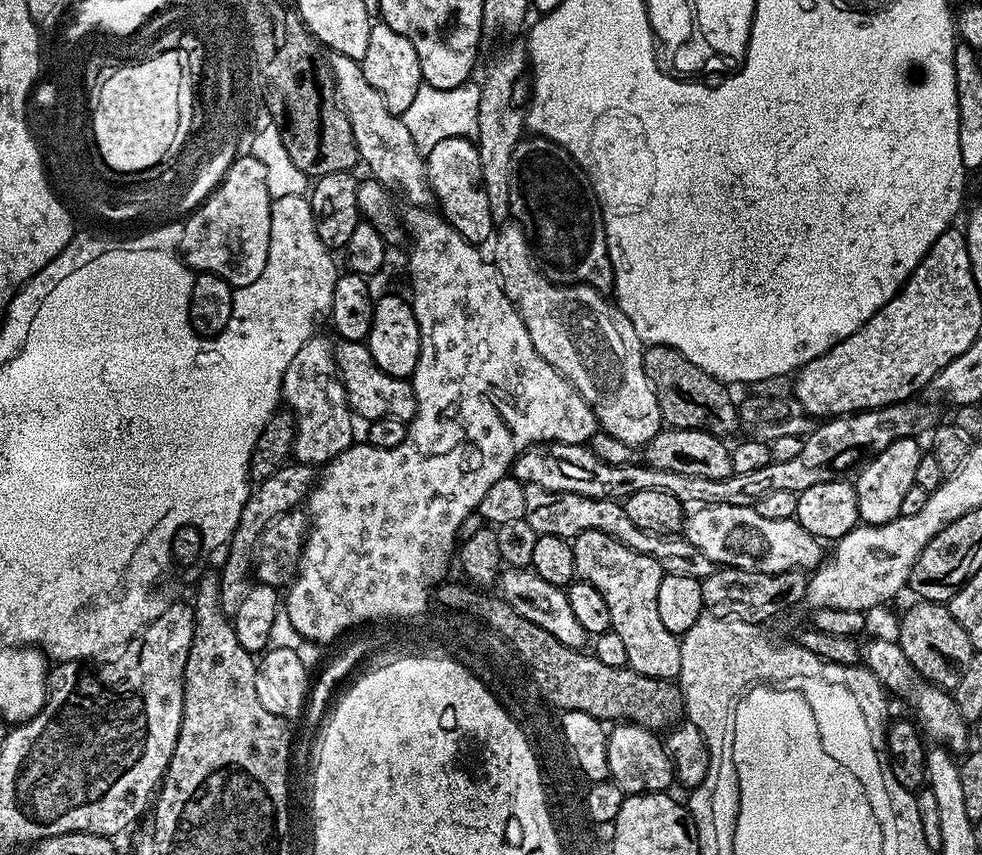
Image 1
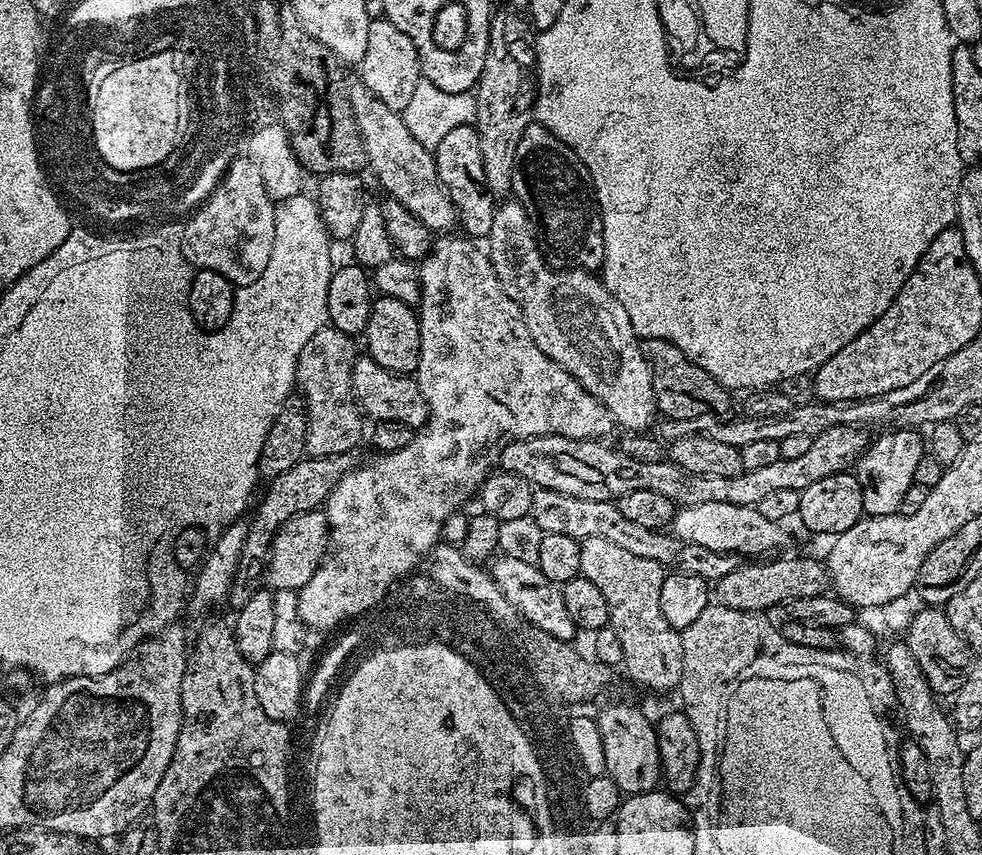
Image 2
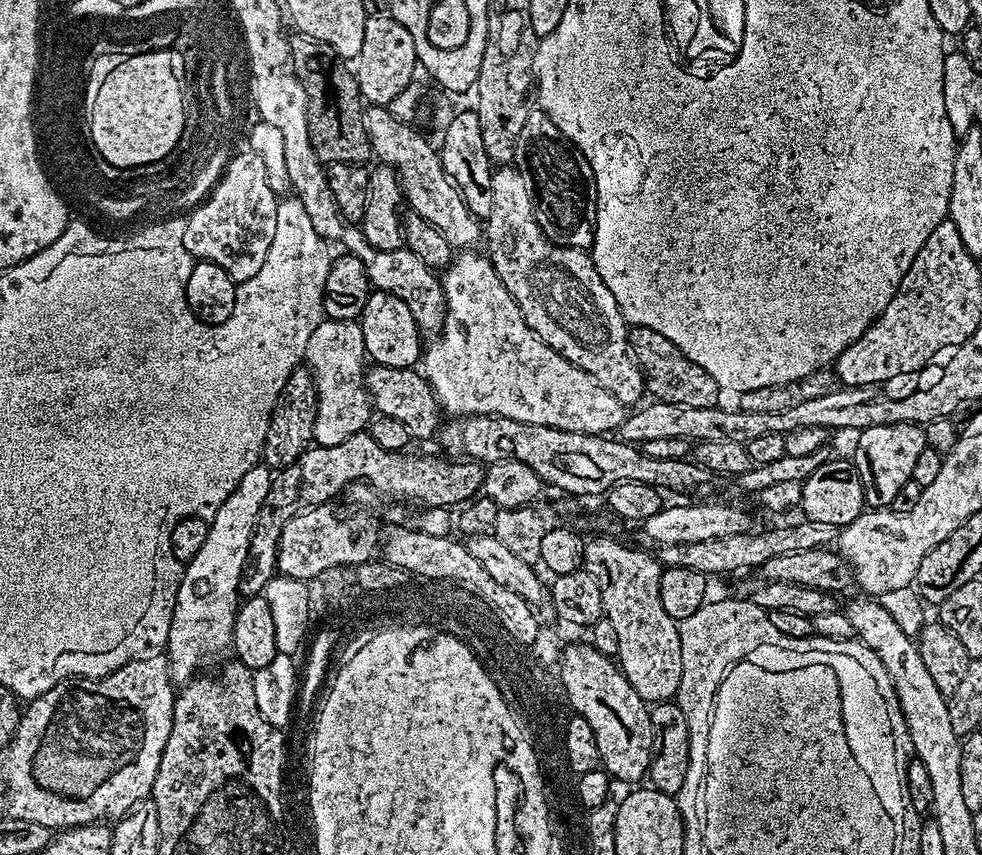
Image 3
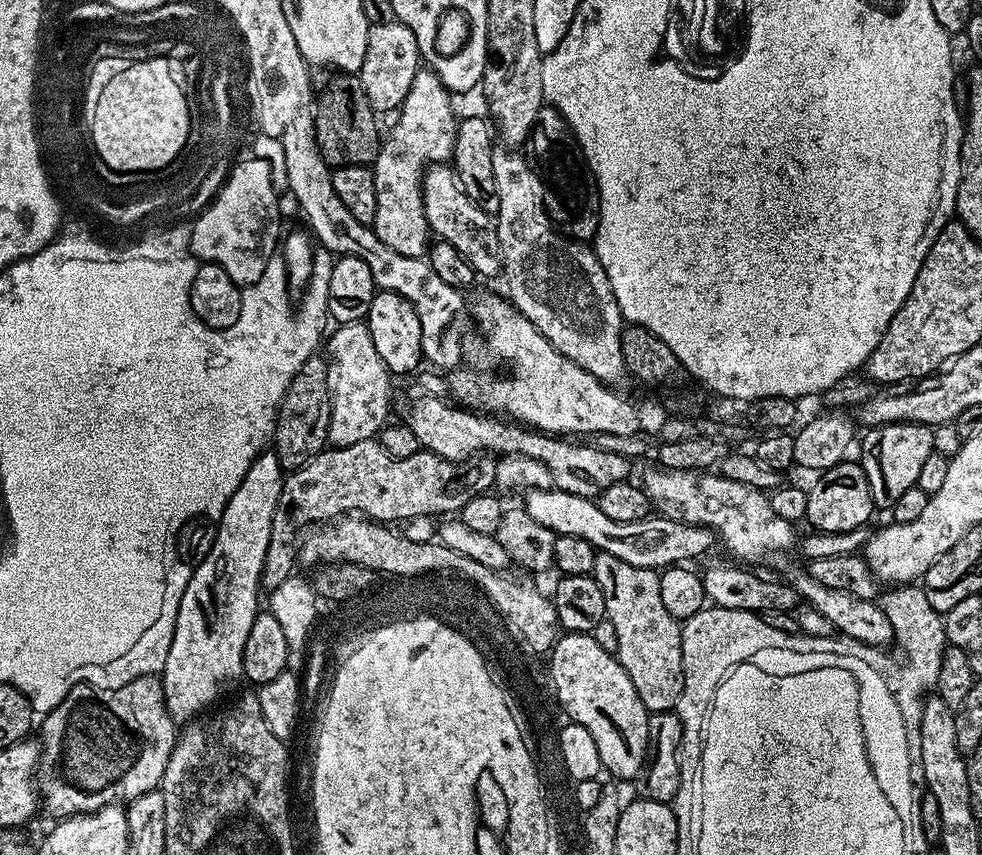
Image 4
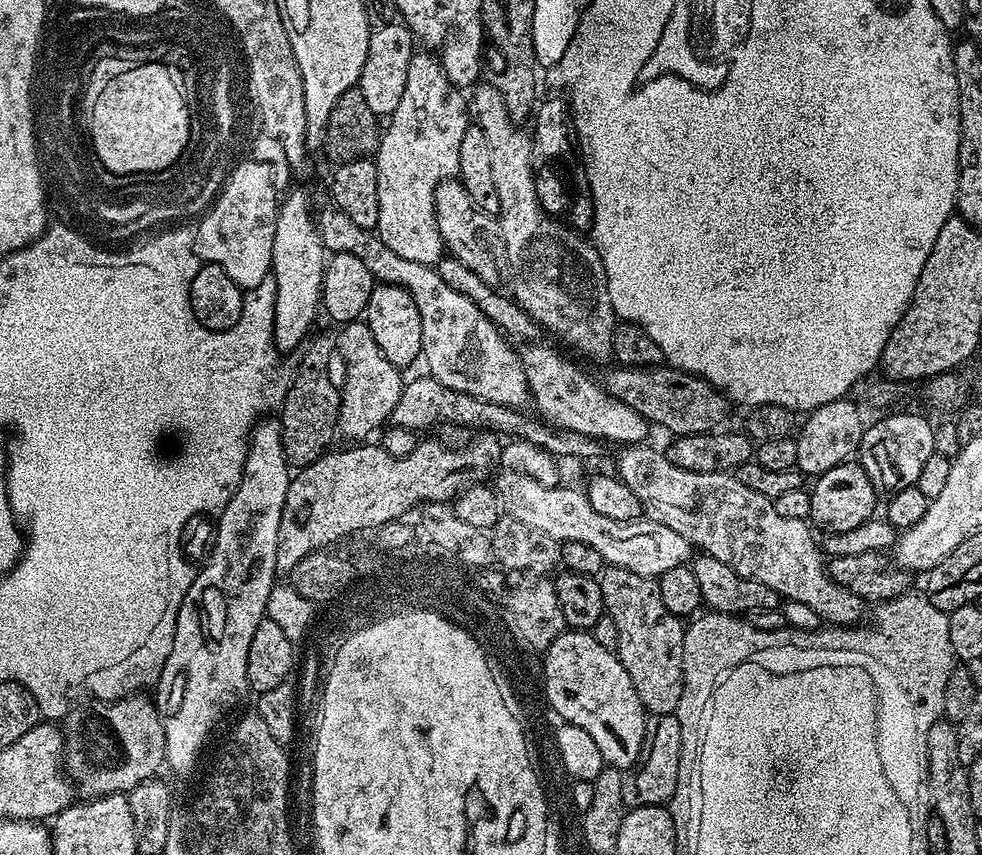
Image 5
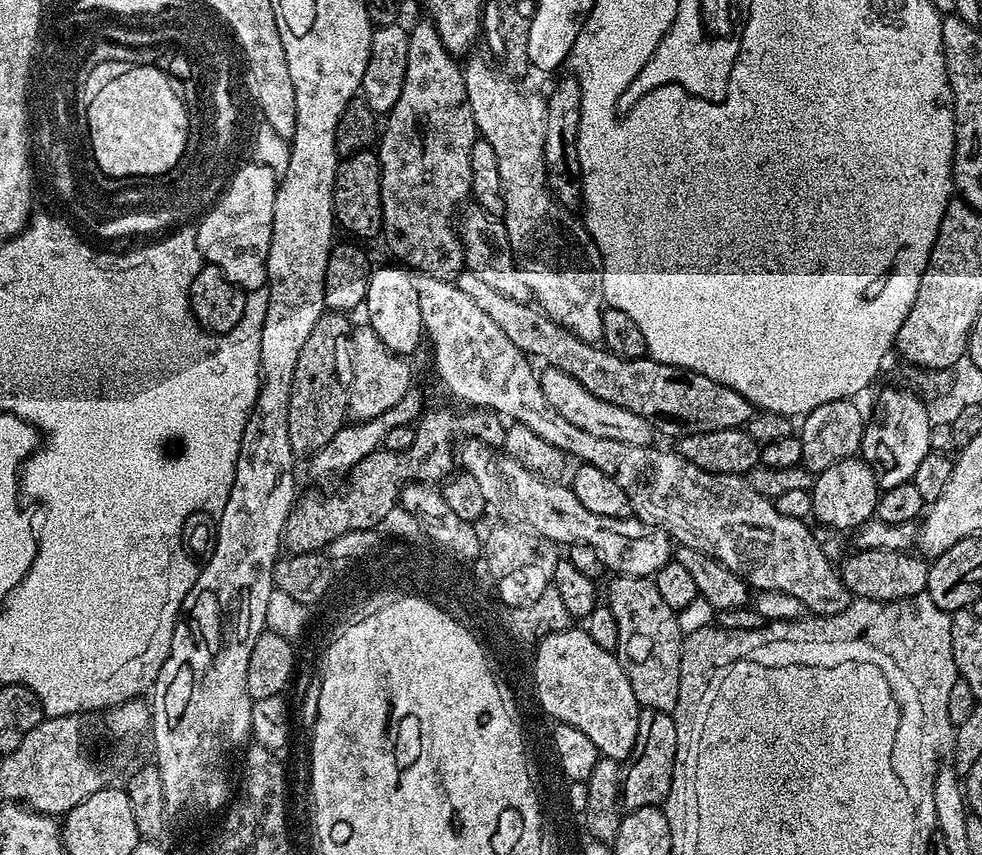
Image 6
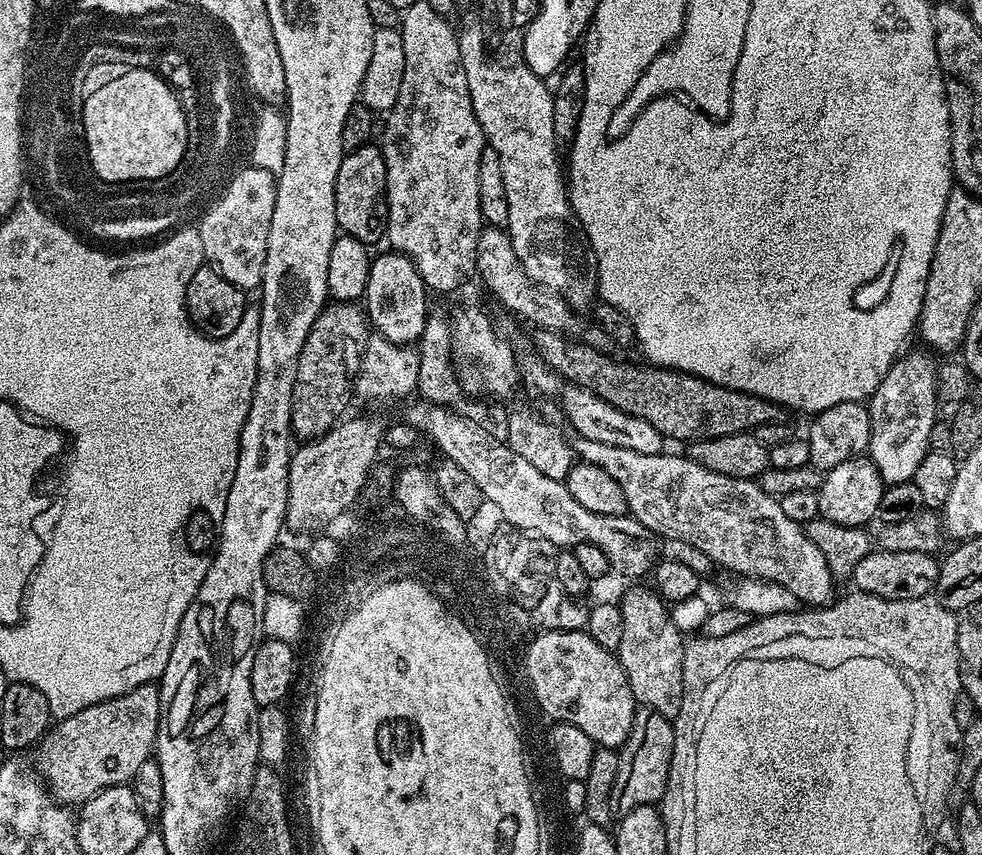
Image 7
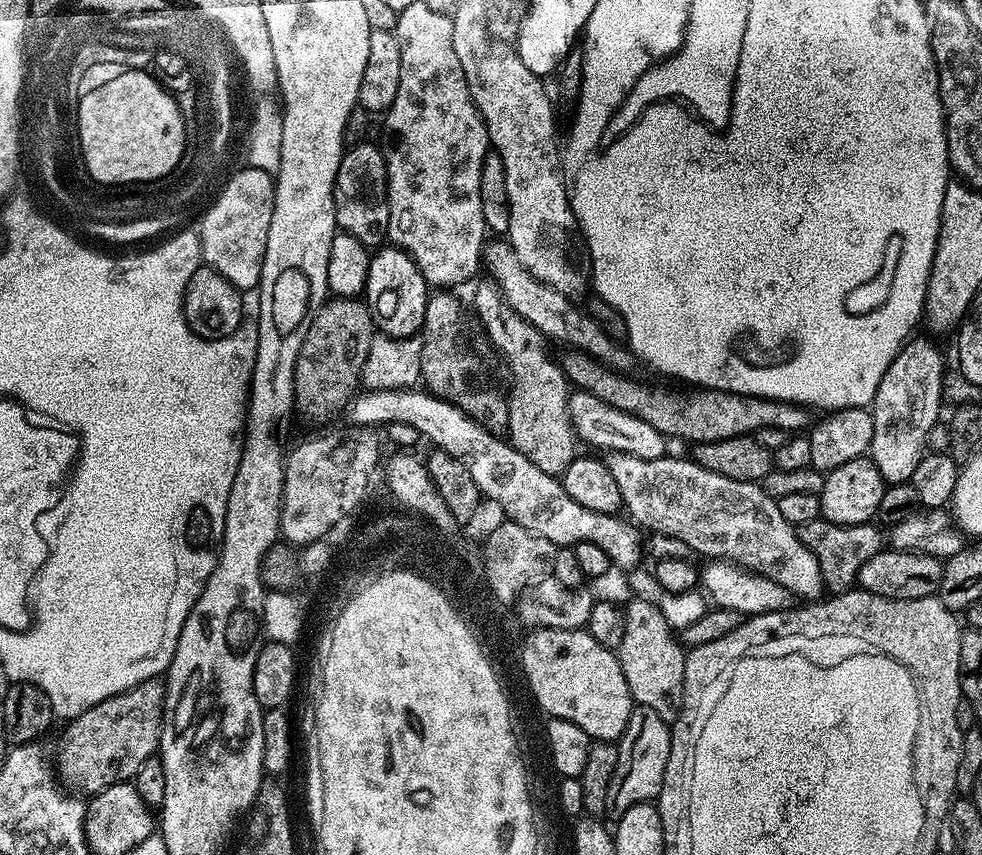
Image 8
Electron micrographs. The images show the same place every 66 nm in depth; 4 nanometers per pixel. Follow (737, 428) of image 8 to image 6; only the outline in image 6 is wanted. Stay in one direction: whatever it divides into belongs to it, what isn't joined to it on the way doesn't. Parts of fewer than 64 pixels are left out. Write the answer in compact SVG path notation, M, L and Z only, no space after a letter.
M462 270L454 278L454 283L462 294L466 294L475 304L489 316L501 330L506 333L506 338L518 346L524 355L541 365L562 370L562 374L570 374L570 378L578 378L594 398L602 398L602 402L610 402L610 406L622 406L622 410L630 410L630 414L638 414L638 418L646 418L650 426L660 435L679 438L690 434L710 434L710 430L734 430L744 428L754 415L754 406L738 390L730 390L730 386L722 386L722 382L714 382L714 378L706 378L706 374L698 374L692 368L679 368L673 364L663 364L649 358L647 355L642 358L627 360L618 358L618 354L609 352L603 346L578 338L570 330L566 330L558 322L554 322L539 307L525 300L506 298L506 294L494 290L478 274Z

